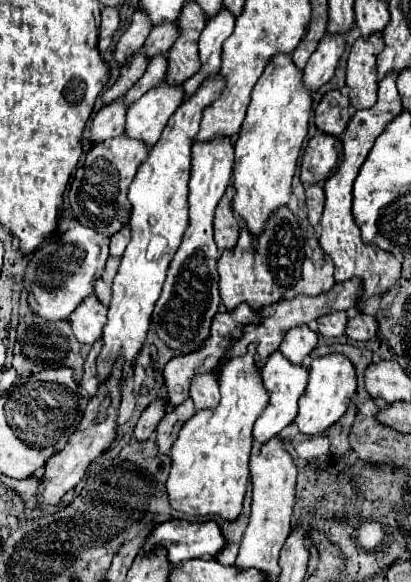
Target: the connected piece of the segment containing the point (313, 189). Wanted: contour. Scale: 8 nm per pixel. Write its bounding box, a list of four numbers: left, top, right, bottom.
[305,185,325,227]

